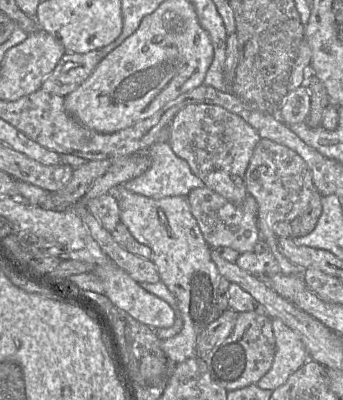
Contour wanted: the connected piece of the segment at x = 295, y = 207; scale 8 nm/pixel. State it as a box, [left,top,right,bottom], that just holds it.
[245,138,314,275]

